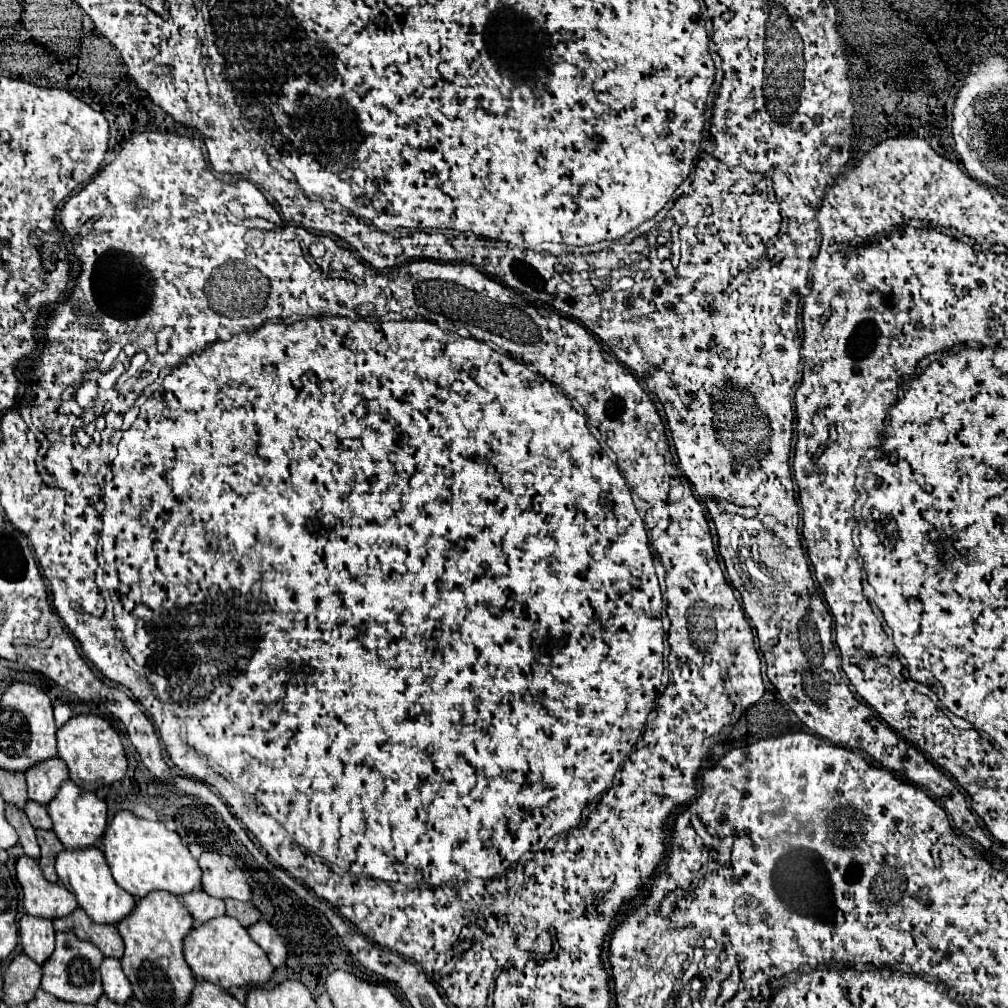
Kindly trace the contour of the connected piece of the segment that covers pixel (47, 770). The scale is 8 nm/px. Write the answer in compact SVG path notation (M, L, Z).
M57 757L33 765L29 771L25 771L25 775L27 775L29 799L41 805L47 805L49 801L53 801L53 795L57 795L61 783L69 779L65 763L61 763L61 759Z

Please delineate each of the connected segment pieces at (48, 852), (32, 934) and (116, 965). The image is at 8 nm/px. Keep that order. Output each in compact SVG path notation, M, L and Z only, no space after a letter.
M41 829L37 831L37 841L39 841L39 847L41 847L39 867L41 867L41 871L43 871L47 881L57 883L59 877L57 877L57 871L53 867L53 861L63 851L61 841L57 839L57 835L53 835L53 831L41 831Z
M25 915L19 921L19 933L23 951L27 957L31 957L35 963L43 965L47 957L51 957L55 947L55 929L49 919Z
M105 959L103 965L101 965L101 977L103 977L103 989L105 989L105 995L109 999L113 999L115 1003L121 1003L125 1005L131 997L133 997L133 991L131 991L131 983L129 979L125 977L125 973L121 971L121 963L117 959Z

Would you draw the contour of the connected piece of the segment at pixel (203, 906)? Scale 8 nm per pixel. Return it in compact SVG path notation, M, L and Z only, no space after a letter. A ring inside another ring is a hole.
M193 891L183 895L183 905L195 919L195 925L203 925L209 919L225 915L225 901L207 895L205 891Z

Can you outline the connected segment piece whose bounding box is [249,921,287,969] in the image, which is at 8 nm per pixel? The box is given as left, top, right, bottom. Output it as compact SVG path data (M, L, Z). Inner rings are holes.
M259 921L253 927L249 927L249 935L267 953L267 957L269 957L269 961L271 961L271 965L275 969L279 969L279 967L285 965L287 947L285 947L281 935L267 921Z

